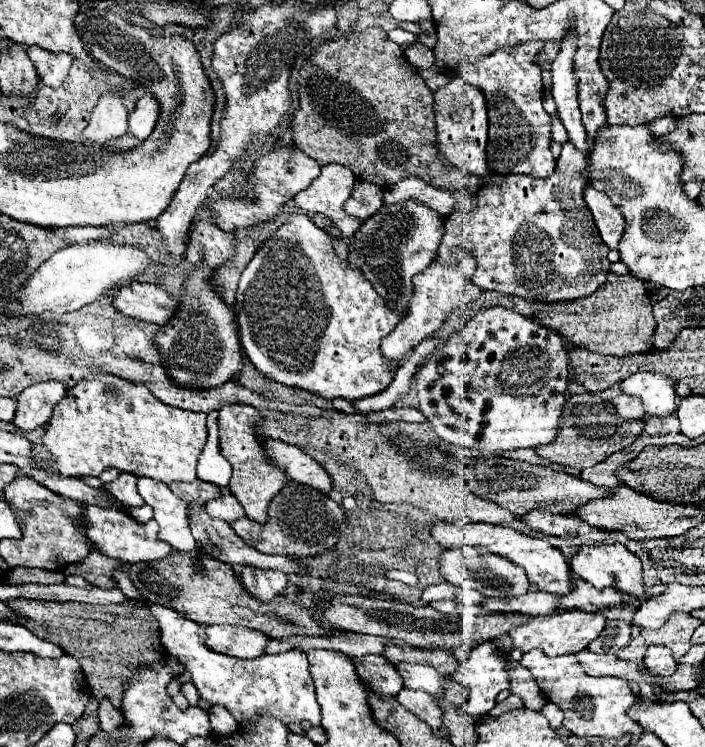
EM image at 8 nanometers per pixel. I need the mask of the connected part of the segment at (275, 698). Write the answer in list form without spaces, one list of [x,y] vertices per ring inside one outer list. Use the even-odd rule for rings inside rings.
[[[152,604],[152,614],[160,622],[160,642],[190,674],[198,688],[200,698],[210,706],[224,706],[238,726],[246,726],[258,720],[260,714],[278,718],[284,726],[300,724],[308,720],[312,726],[320,726],[320,704],[316,702],[314,684],[308,672],[308,658],[302,650],[288,650],[280,654],[266,654],[252,660],[242,660],[214,652],[206,646],[206,626],[192,622],[178,614],[176,610]]]

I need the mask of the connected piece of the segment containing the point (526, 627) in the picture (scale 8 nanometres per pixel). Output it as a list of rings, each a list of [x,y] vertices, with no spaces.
[[[566,610],[552,616],[524,616],[526,624],[520,624],[508,632],[514,648],[522,652],[530,652],[540,648],[546,656],[562,656],[584,650],[594,638],[598,638],[606,626],[606,618],[602,612],[582,612],[582,610]]]

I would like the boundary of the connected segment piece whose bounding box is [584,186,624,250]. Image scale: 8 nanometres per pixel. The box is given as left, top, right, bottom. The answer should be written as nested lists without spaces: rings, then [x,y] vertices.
[[[592,186],[584,188],[584,202],[594,216],[596,228],[598,228],[604,244],[608,248],[616,250],[618,240],[624,230],[624,220],[622,220],[620,210],[610,202],[610,198],[604,192],[598,192]]]

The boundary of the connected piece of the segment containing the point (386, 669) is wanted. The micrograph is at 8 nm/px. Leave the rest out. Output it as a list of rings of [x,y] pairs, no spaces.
[[[362,656],[354,664],[360,678],[380,696],[396,696],[404,688],[400,674],[384,656]]]

